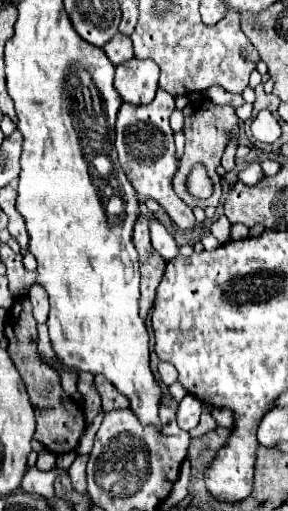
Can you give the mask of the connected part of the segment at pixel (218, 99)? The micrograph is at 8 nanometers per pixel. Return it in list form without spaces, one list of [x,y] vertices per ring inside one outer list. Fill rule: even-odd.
[[[210,86],[208,90],[204,90],[204,94],[206,94],[214,104],[228,104],[228,106],[234,106],[234,108],[238,108],[238,106],[244,104],[242,96],[230,94],[230,92],[226,92],[222,86]]]

